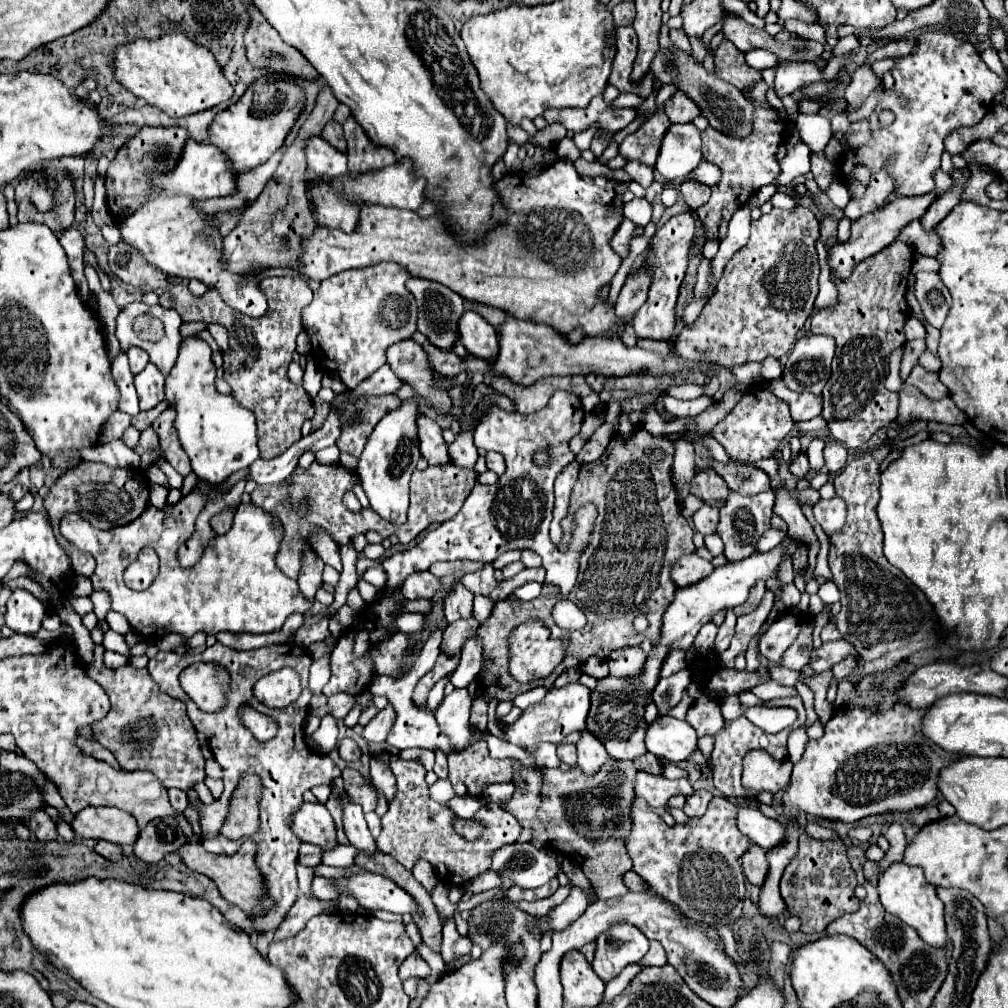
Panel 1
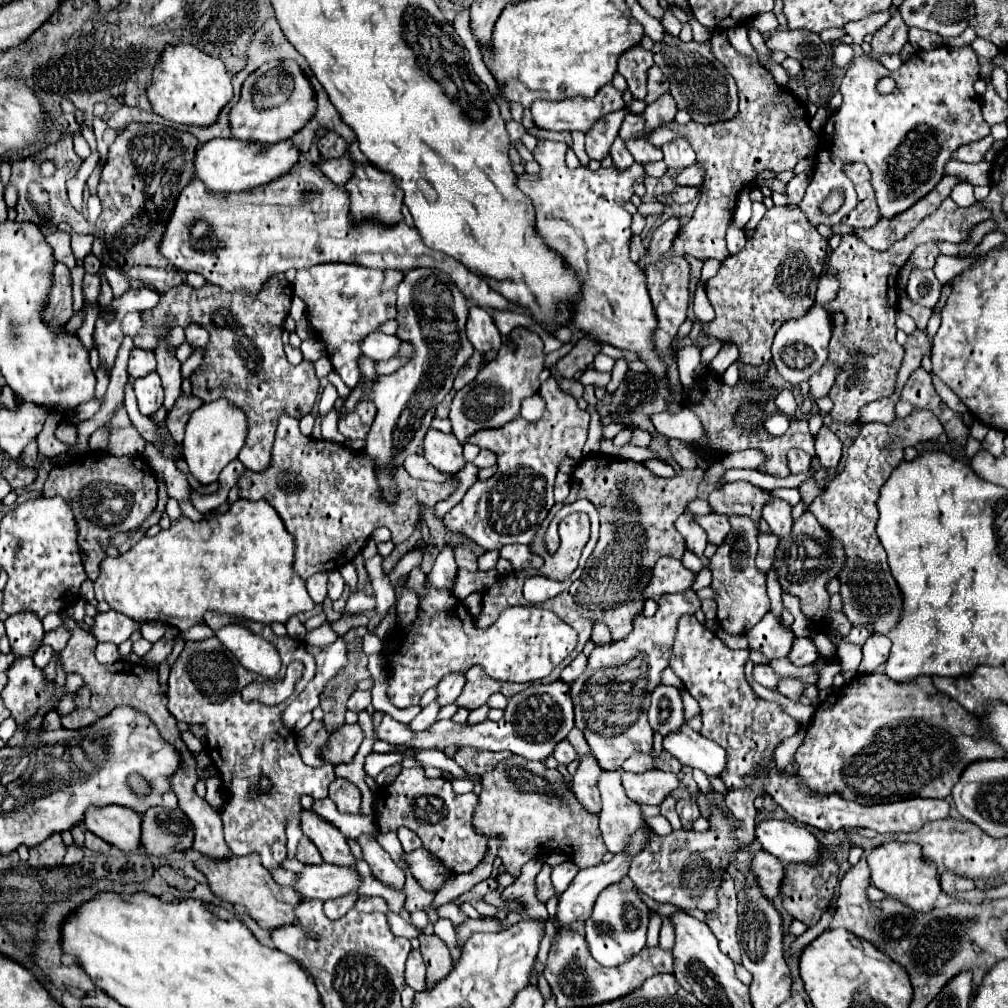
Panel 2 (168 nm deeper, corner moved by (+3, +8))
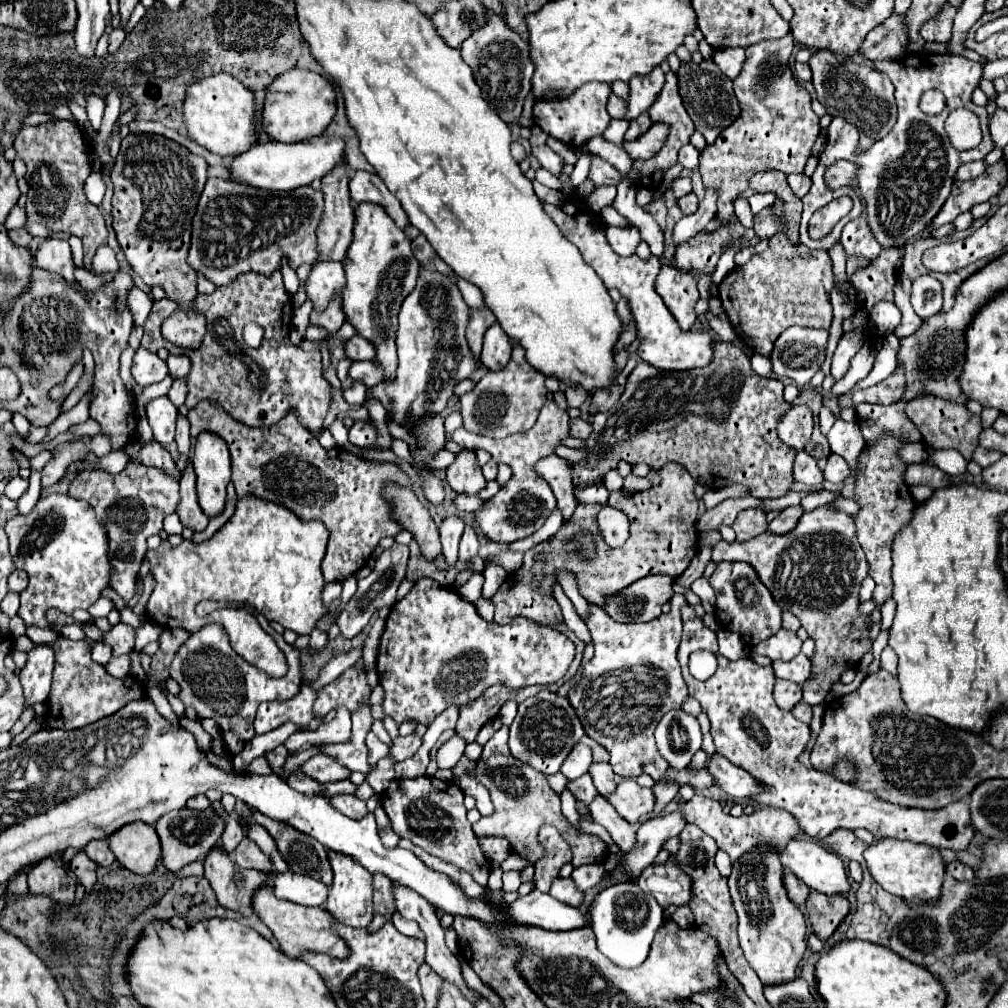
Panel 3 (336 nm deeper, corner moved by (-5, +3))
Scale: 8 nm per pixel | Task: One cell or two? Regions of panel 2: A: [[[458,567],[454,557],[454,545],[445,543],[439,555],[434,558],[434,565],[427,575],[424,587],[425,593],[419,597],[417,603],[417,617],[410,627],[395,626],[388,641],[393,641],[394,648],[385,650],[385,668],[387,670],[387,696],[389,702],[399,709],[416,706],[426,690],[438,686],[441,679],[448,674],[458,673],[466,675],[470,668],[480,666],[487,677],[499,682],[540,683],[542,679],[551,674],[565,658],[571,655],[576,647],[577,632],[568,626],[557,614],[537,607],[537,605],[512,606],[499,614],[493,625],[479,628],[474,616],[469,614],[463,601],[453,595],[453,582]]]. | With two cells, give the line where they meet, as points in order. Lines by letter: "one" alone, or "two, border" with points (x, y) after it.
A: two, border (426, 581), (434, 587), (446, 588), (451, 591)

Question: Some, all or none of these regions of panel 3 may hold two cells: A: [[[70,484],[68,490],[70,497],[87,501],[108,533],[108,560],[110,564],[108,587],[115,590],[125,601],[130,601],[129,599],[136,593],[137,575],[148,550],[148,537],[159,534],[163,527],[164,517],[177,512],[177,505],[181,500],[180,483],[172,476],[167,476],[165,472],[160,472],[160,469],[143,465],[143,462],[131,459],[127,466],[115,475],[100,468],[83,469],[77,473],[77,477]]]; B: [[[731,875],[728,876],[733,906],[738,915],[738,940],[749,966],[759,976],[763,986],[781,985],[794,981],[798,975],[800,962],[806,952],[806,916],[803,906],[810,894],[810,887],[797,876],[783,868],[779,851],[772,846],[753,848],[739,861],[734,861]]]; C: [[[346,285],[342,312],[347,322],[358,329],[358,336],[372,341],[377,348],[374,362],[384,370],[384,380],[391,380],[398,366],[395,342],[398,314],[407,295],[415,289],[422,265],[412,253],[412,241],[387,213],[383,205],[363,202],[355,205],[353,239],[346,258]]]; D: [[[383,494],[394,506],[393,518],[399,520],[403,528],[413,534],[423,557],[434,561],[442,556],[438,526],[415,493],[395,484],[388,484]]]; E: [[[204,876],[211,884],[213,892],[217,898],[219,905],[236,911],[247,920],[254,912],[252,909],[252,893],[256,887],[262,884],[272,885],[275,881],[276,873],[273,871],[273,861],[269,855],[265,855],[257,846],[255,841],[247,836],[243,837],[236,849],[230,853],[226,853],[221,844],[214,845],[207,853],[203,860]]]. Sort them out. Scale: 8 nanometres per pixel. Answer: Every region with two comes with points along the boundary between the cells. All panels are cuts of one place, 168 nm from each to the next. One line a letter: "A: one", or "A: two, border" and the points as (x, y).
A: one
B: two, border (787, 871), (782, 879), (786, 895), (796, 906), (802, 907)
C: one
D: one
E: two, border (232, 854), (233, 859), (241, 867), (251, 867), (264, 871), (272, 870)

